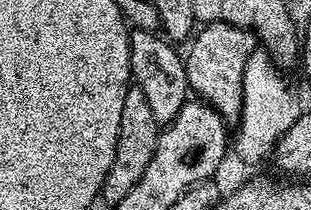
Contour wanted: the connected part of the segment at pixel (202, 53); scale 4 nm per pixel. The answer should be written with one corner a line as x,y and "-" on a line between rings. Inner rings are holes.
217,20
205,23
201,28
204,29
201,32
199,29
187,45
189,48
188,52
186,51
184,65
188,75
188,87
205,104
209,104
224,119
225,124
239,125
244,102
246,64
258,51
256,33

